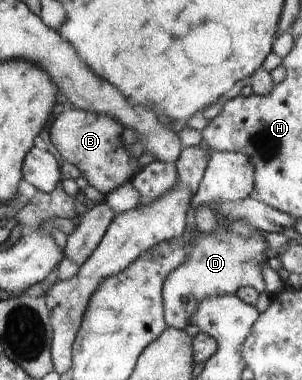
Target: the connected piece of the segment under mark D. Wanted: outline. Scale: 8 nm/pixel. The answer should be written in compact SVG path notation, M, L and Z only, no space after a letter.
M231 219L227 226L219 225L213 232L200 232L196 234L192 247L187 248L186 257L166 277L162 286L164 321L169 327L176 329L190 329L191 319L197 310L198 304L211 297L235 295L240 288L255 288L258 293L265 291L263 280L263 264L268 263L269 258L265 253L267 240L263 232L252 227L243 219Z

